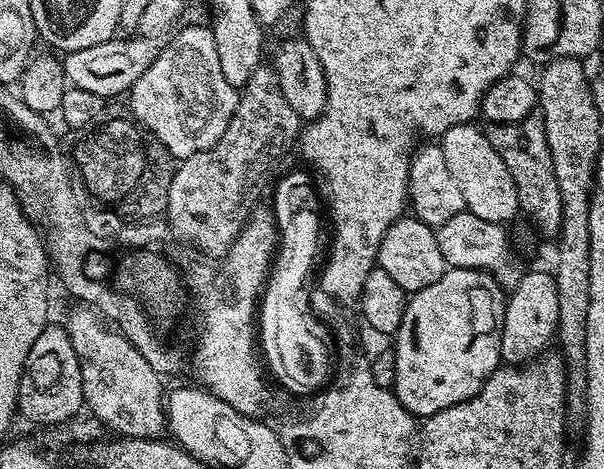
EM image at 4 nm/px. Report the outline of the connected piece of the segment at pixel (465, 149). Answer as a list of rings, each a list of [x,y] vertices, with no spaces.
[[[475,123],[458,125],[449,127],[449,131],[443,133],[441,144],[445,164],[448,165],[457,187],[461,187],[466,212],[477,215],[480,219],[489,219],[489,223],[511,223],[521,213],[513,175],[509,175],[505,159],[501,159],[497,151],[493,151],[493,143],[489,143],[486,132],[477,126]]]

